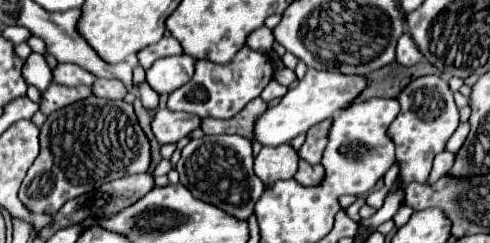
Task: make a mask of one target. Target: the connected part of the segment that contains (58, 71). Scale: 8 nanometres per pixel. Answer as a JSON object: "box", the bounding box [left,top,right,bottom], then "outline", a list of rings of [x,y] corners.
{"box":[53,63,95,87],"outline":[[[59,63],[53,69],[53,81],[67,85],[67,87],[77,87],[77,85],[93,85],[95,83],[95,75],[91,75],[89,71],[83,71],[81,67],[75,67],[73,63]]]}

